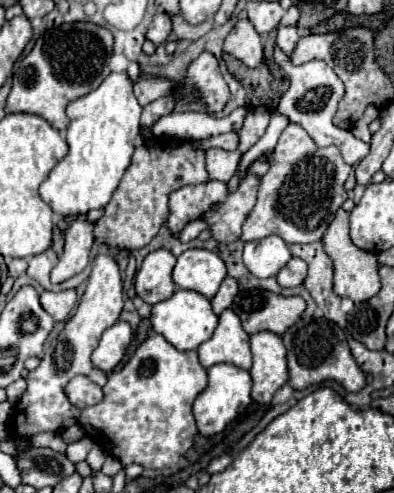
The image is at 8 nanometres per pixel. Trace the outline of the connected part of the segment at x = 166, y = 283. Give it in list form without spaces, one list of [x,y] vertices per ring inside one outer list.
[[[156,250],[148,254],[134,278],[136,294],[148,304],[168,300],[176,290],[176,284],[172,280],[174,264],[176,256],[170,250]]]

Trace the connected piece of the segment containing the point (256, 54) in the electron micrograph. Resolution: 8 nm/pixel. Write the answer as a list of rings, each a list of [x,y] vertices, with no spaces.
[[[238,20],[238,24],[232,28],[224,42],[224,52],[238,58],[248,68],[256,68],[264,60],[260,34],[254,30],[250,20]]]

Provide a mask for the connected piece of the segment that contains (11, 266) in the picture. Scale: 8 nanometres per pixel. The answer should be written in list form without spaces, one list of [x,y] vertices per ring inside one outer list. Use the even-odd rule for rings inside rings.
[[[12,258],[12,260],[8,262],[8,270],[10,270],[10,276],[12,276],[12,278],[22,276],[22,274],[26,272],[26,268],[28,268],[28,260],[26,260],[26,258]]]

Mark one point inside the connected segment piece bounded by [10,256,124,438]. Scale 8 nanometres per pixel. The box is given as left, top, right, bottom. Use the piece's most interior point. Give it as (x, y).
(44, 407)

